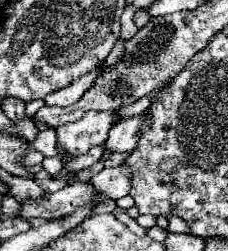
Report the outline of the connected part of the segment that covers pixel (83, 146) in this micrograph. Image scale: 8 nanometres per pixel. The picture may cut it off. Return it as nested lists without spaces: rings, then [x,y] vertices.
[[[116,110],[86,112],[78,122],[64,124],[62,128],[58,128],[56,146],[72,156],[88,152],[92,146],[106,142],[108,132],[116,124],[116,120]]]

